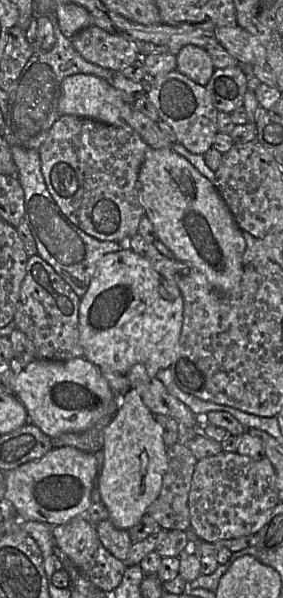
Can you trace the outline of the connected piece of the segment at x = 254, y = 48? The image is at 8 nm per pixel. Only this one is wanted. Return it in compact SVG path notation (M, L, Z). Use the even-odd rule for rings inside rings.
M239 25L215 28L217 42L244 66L265 66L267 54L258 39Z

